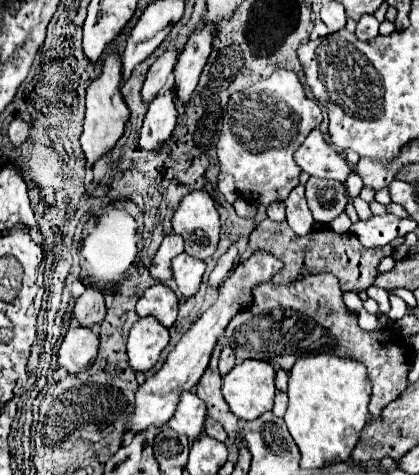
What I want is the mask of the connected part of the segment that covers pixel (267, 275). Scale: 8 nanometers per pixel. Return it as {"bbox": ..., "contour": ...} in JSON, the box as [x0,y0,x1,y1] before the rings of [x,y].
{"bbox":[127,250,283,432],"contour":[[[257,250],[245,262],[239,262],[229,272],[227,280],[219,288],[217,302],[209,310],[205,310],[201,314],[201,318],[183,334],[183,338],[177,342],[177,346],[169,352],[169,358],[165,360],[161,370],[157,370],[153,376],[149,376],[145,380],[143,386],[139,386],[139,390],[135,394],[135,412],[127,422],[127,430],[141,432],[149,426],[163,426],[165,422],[171,420],[173,412],[177,410],[179,396],[187,390],[197,388],[201,376],[205,374],[205,368],[209,366],[211,354],[213,354],[219,338],[225,334],[225,328],[231,322],[231,318],[235,314],[239,314],[241,310],[245,310],[247,306],[251,306],[253,304],[253,288],[257,284],[273,280],[273,276],[281,268],[283,268],[283,262],[277,256],[273,256],[271,252],[265,252],[265,250]]]}

